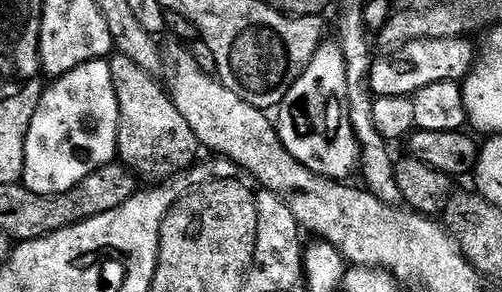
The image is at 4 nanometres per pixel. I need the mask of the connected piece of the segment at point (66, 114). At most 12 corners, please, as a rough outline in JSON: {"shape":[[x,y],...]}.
{"shape":[[83,62],[45,89],[22,185],[60,194],[113,161],[111,65]]}

